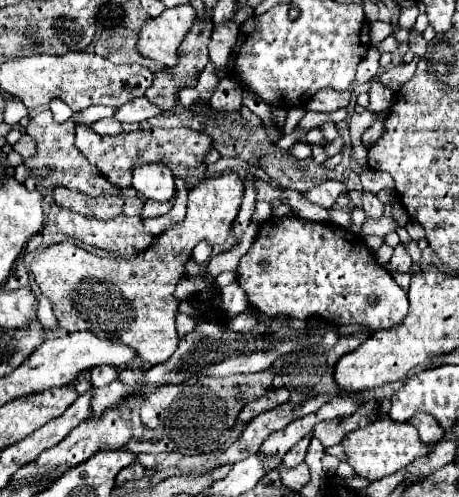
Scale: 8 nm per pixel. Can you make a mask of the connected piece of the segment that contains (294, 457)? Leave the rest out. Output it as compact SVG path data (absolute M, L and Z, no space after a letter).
M307 434L305 438L301 438L283 458L283 466L297 466L305 460L305 452L309 448L309 442L311 442L311 434Z

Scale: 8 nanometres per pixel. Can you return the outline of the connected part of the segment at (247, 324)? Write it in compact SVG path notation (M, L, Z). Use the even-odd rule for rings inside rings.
M249 310L238 314L228 322L228 327L234 332L250 332L258 323L257 319Z

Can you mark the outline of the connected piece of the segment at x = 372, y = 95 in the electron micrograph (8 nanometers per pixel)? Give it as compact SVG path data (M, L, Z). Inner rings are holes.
M373 82L371 90L369 90L369 110L373 112L381 112L391 108L395 101L394 92L389 92L387 86L383 86L381 82Z

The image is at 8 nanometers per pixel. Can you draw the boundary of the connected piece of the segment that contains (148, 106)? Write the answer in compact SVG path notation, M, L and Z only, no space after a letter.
M135 98L135 100L119 106L113 114L113 120L121 122L121 124L123 122L145 122L157 114L159 114L159 108L153 106L151 102L147 102L147 98Z

